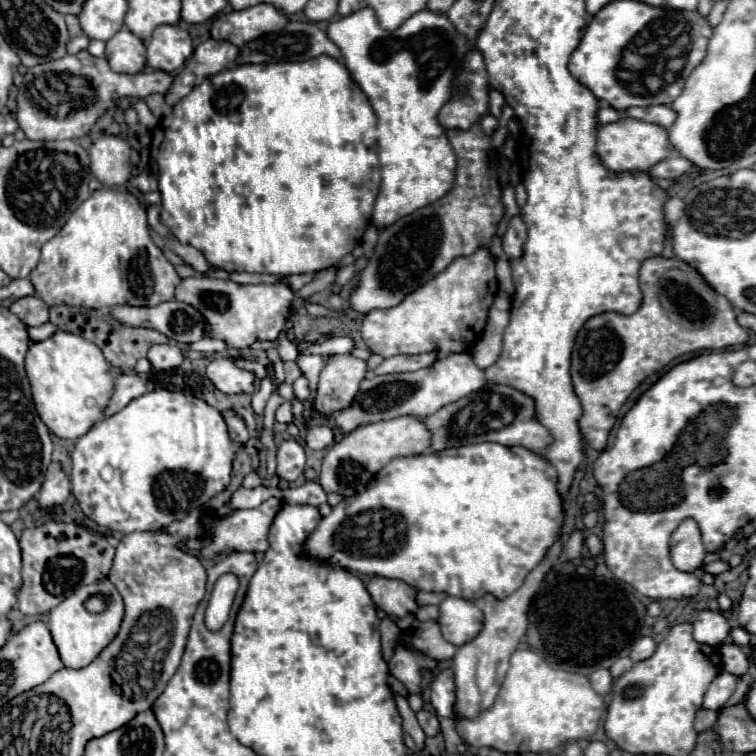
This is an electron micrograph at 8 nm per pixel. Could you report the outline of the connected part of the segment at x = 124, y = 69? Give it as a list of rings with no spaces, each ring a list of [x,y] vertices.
[[[127,27],[107,41],[105,59],[117,73],[139,73],[145,67],[145,45]]]

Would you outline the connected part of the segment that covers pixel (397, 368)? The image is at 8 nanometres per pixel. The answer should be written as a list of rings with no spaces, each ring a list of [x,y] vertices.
[[[437,351],[423,353],[423,355],[395,355],[385,359],[377,369],[375,375],[385,375],[385,373],[401,373],[401,371],[417,371],[423,367],[433,365],[437,359]]]

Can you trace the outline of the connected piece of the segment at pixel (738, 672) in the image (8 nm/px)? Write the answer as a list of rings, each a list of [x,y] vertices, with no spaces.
[[[723,645],[721,647],[721,655],[723,655],[723,671],[741,677],[747,673],[749,669],[749,659],[743,653],[743,649],[739,645]]]

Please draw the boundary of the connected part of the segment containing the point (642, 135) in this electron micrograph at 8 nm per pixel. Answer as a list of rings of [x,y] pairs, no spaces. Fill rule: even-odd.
[[[621,119],[615,123],[599,125],[597,129],[597,145],[595,153],[599,161],[615,173],[641,173],[651,169],[655,163],[677,155],[677,151],[671,147],[667,139],[667,129],[655,125],[655,123],[645,123],[639,119]]]

